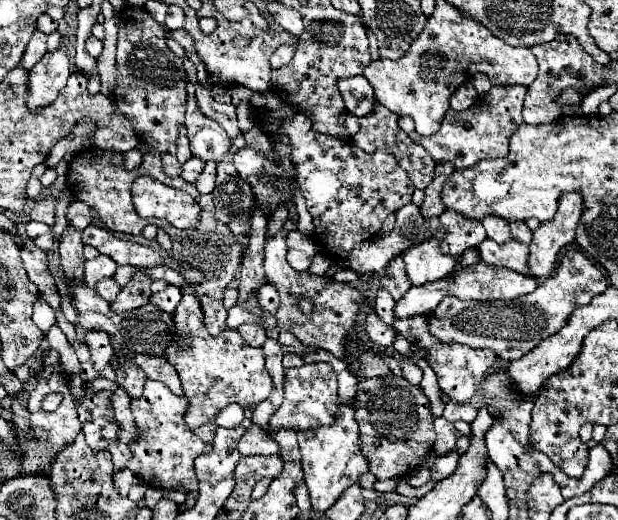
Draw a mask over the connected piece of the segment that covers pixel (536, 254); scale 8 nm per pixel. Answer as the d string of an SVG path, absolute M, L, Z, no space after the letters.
M563 194L559 210L551 222L541 222L529 244L527 266L535 278L549 276L555 270L559 250L575 240L575 228L583 212L581 194Z

